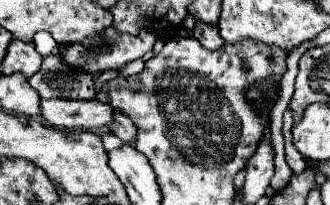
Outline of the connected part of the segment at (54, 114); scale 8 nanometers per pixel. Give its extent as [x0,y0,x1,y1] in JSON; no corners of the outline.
[41,99,115,129]

